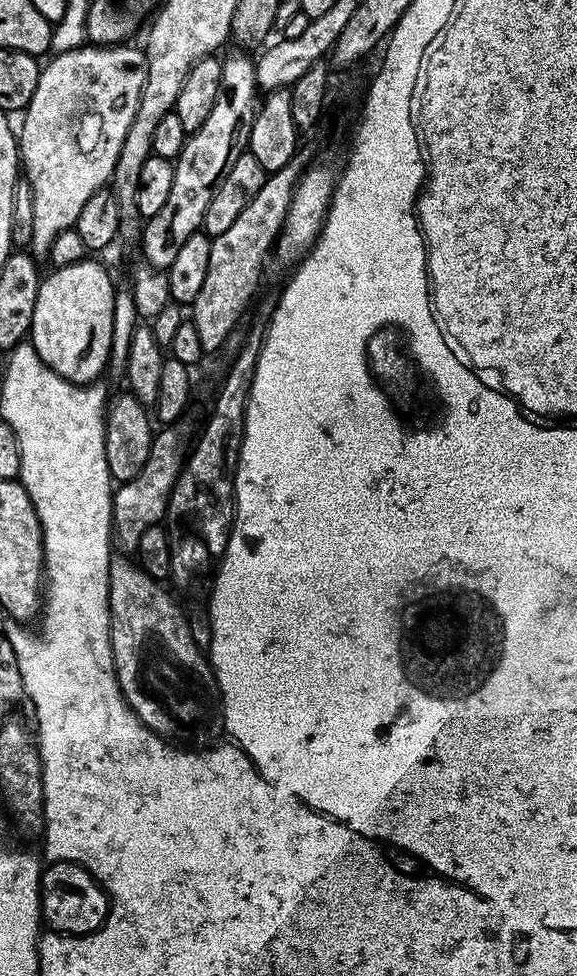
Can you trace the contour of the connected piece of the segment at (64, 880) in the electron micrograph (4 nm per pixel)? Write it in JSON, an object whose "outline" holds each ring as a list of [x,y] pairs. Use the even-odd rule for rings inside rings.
{"outline":[[[53,861],[42,871],[40,877],[40,908],[43,923],[53,933],[68,936],[84,936],[104,925],[108,916],[107,893],[84,867],[76,863]]]}

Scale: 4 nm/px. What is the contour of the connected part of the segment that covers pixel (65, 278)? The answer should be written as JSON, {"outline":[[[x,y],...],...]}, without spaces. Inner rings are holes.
{"outline":[[[85,258],[70,266],[49,271],[49,276],[47,273],[40,281],[38,302],[34,302],[30,342],[38,358],[42,358],[42,362],[46,362],[46,366],[50,366],[54,374],[66,378],[71,384],[99,381],[100,375],[105,375],[108,367],[108,355],[114,334],[114,298],[118,288],[111,284],[105,265],[96,260],[99,259]]]}

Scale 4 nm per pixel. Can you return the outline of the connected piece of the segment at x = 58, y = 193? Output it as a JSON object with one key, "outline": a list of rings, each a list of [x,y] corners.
{"outline":[[[85,46],[83,48],[75,48],[74,50],[66,50],[65,52],[57,52],[51,57],[53,60],[50,61],[49,64],[45,63],[40,69],[38,86],[34,90],[34,94],[30,98],[27,108],[23,109],[22,112],[24,125],[18,128],[20,162],[23,171],[28,171],[28,173],[26,173],[26,179],[32,188],[34,234],[32,235],[31,251],[35,253],[37,257],[47,257],[54,238],[58,234],[62,234],[67,228],[75,228],[78,222],[78,214],[82,214],[82,206],[86,206],[86,202],[90,202],[90,197],[100,188],[105,187],[112,179],[112,175],[116,169],[116,163],[118,162],[118,154],[122,150],[122,142],[134,122],[134,114],[140,105],[142,90],[146,82],[146,66],[148,63],[146,62],[143,51],[141,51],[139,47],[128,47],[132,46]]]}

